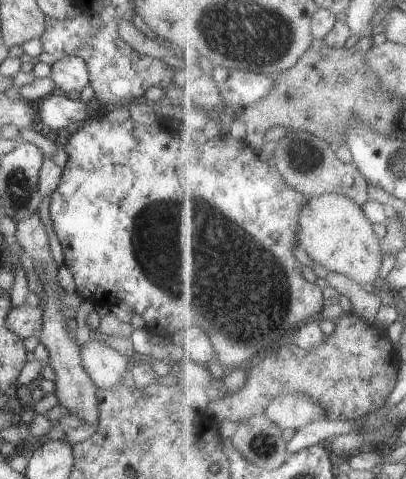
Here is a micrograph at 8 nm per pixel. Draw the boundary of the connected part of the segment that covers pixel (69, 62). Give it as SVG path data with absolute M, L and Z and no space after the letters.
M79 56L63 57L51 65L51 79L58 93L81 92L89 83L89 72Z

